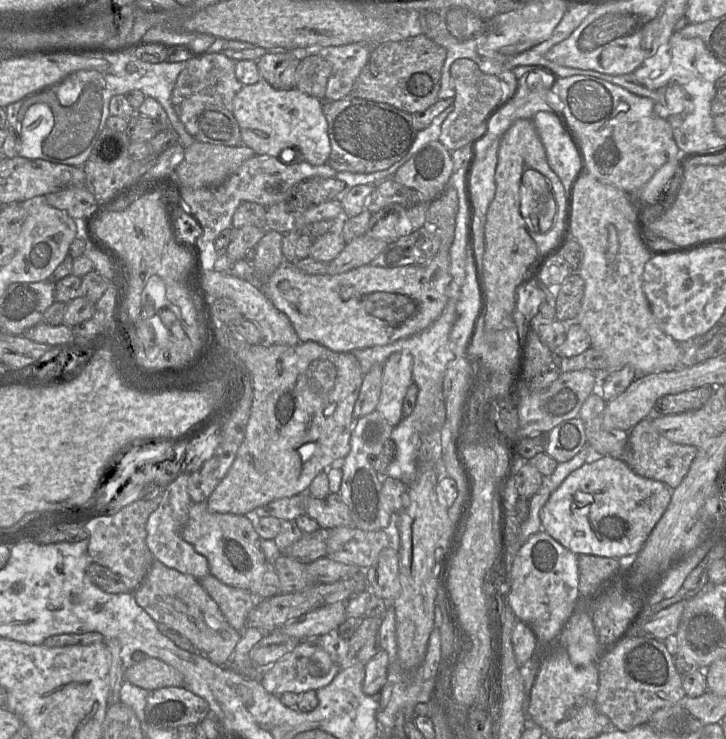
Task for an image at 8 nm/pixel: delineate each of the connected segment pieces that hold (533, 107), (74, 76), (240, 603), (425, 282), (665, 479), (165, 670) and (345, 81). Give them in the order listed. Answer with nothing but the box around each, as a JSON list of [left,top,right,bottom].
[[496,66,557,124],[5,52,195,167],[197,573,257,633],[260,182,458,352],[621,416,697,490],[123,657,184,691],[317,43,371,101]]

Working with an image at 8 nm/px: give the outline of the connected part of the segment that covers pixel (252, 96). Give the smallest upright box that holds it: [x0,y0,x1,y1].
[233,79,331,166]

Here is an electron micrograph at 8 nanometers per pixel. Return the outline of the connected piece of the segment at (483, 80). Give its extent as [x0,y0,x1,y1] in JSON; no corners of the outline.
[439,58,503,152]

